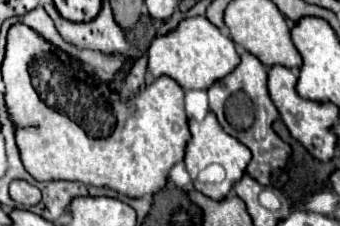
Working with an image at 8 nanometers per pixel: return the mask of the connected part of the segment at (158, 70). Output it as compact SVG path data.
M192 17L182 19L176 29L172 29L166 35L156 35L148 47L148 69L154 77L168 75L172 77L182 89L208 89L214 81L226 77L236 65L240 63L240 55L236 51L236 45L230 37L222 35L218 27L214 27L206 17Z

